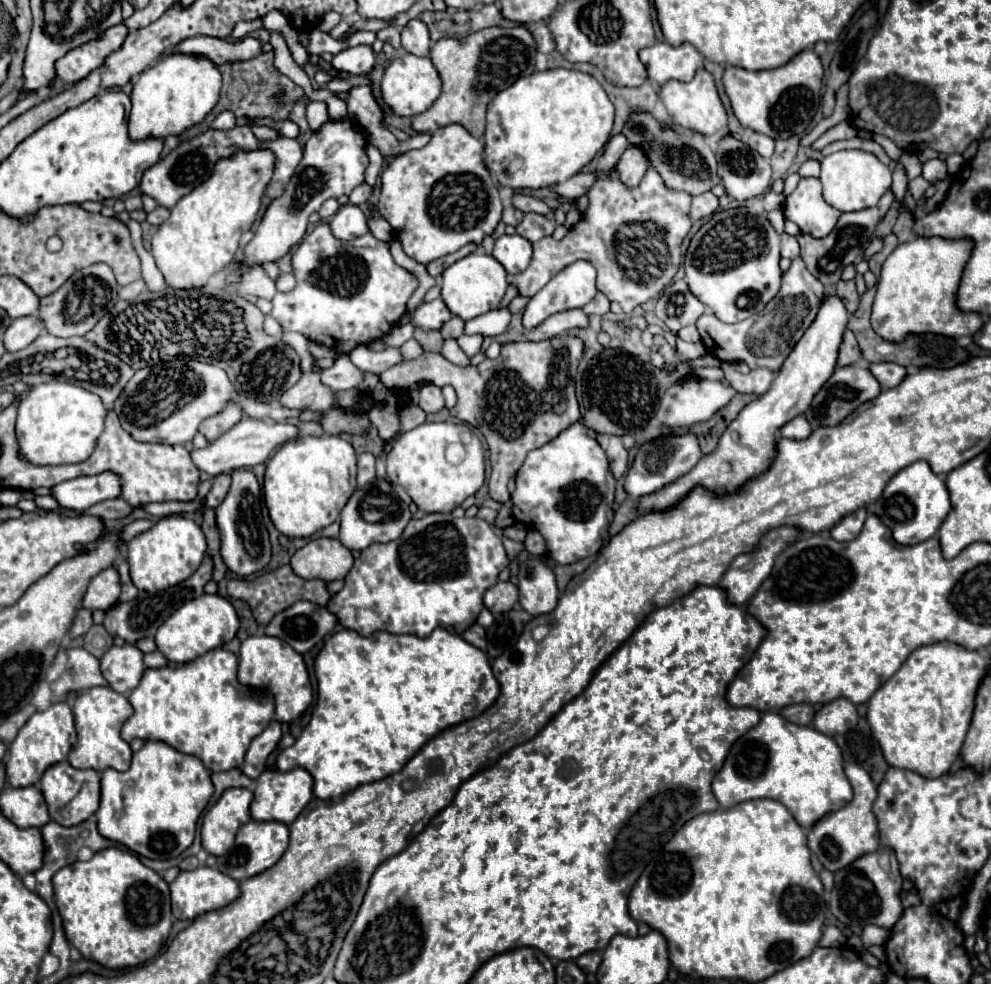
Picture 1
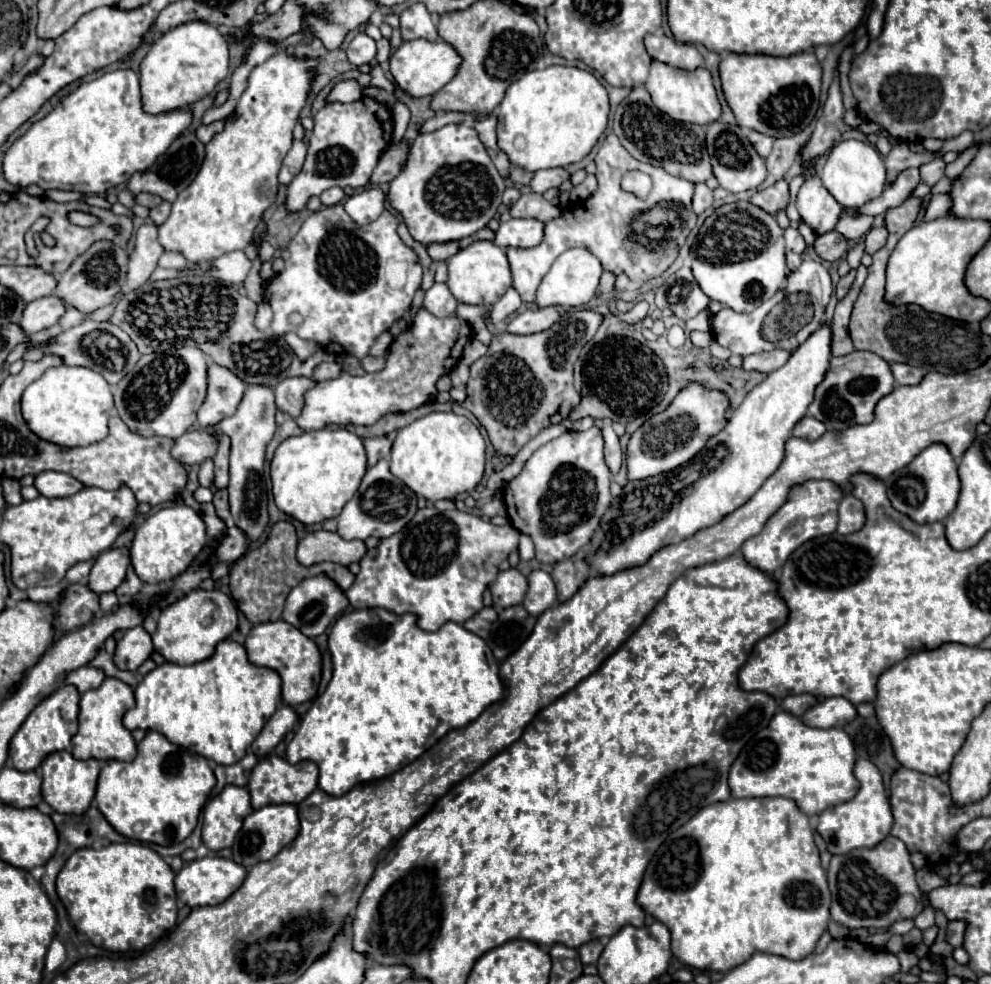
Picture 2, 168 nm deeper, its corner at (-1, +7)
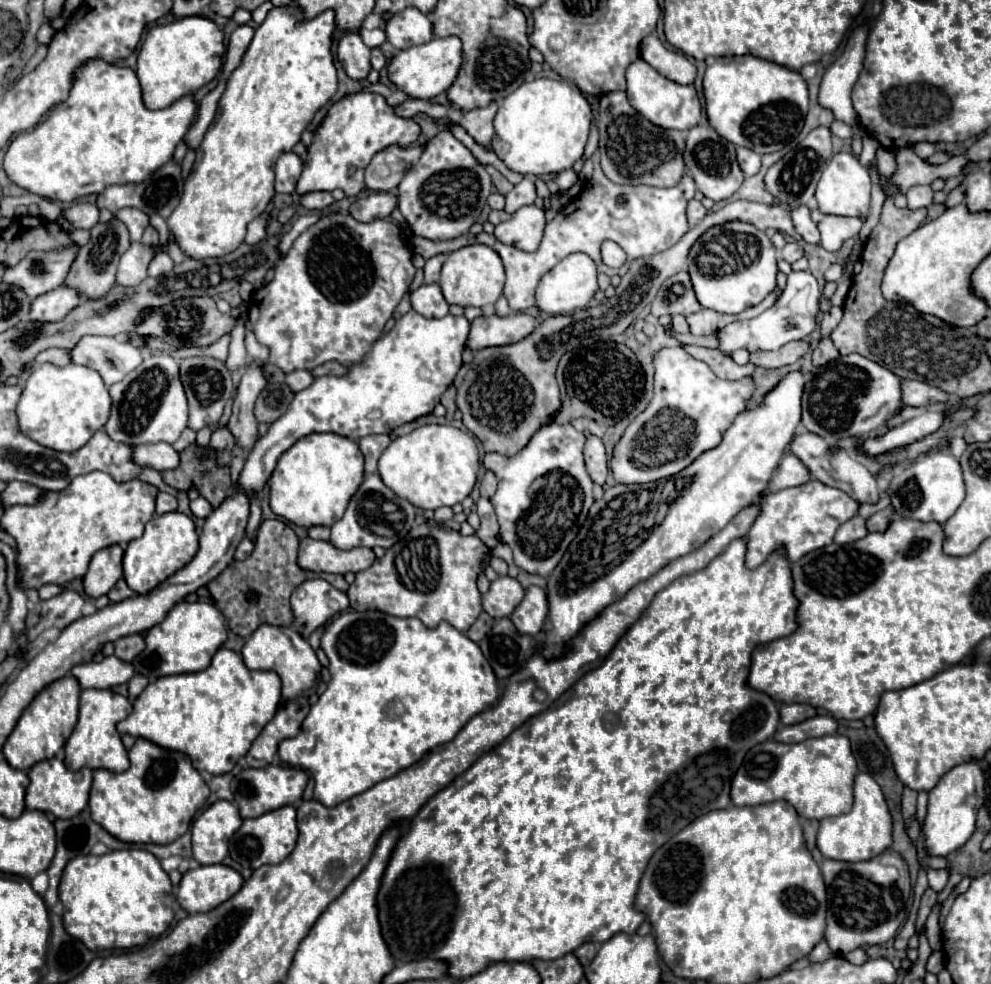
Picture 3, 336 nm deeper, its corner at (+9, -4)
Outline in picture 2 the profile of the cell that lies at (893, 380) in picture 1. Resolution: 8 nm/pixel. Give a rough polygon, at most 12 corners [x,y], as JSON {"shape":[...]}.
{"shape":[[890,363],[898,385],[918,385],[924,371],[906,363]]}

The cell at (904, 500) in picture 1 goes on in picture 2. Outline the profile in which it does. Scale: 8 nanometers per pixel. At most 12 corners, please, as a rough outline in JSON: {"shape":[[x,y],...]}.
{"shape":[[930,445],[892,473],[894,509],[944,521],[960,495],[958,463]]}

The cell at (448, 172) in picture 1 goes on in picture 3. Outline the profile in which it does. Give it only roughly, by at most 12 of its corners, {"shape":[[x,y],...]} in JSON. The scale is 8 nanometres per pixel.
{"shape":[[444,130],[398,186],[414,236],[468,234],[490,174]]}

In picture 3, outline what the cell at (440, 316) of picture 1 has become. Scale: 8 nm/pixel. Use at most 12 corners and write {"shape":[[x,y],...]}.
{"shape":[[422,284],[410,304],[426,318],[444,318],[448,302],[438,284]]}

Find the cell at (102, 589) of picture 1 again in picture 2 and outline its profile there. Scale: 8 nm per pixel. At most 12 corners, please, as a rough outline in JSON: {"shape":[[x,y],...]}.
{"shape":[[128,547],[102,551],[88,587],[98,595],[114,591],[130,565]]}

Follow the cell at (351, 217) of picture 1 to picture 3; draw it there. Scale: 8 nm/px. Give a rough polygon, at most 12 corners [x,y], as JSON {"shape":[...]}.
{"shape":[[390,192],[356,198],[348,214],[366,224],[388,218],[396,206]]}

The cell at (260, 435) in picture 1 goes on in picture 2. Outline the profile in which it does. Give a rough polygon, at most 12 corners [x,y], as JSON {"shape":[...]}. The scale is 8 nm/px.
{"shape":[[198,429],[178,437],[170,453],[182,465],[214,457],[218,439]]}

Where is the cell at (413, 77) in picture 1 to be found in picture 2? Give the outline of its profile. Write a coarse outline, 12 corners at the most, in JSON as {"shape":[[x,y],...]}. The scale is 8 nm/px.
{"shape":[[412,39],[392,53],[390,73],[426,97],[456,75],[450,43]]}

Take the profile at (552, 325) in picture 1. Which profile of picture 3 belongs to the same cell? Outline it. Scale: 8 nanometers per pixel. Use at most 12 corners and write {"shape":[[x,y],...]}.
{"shape":[[486,314],[470,328],[468,348],[516,344],[536,328],[530,314]]}

